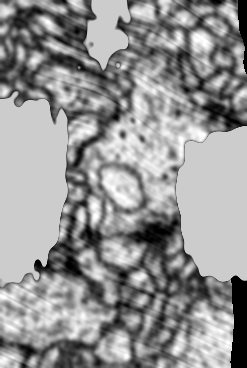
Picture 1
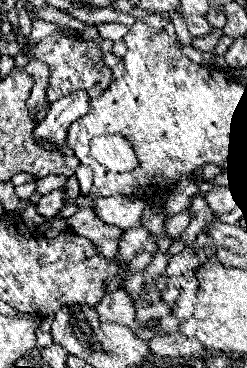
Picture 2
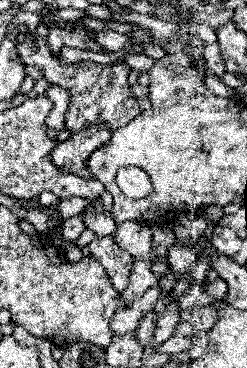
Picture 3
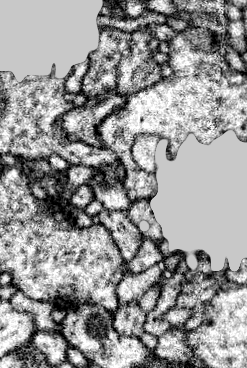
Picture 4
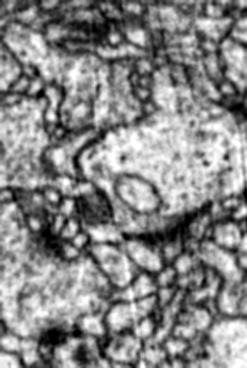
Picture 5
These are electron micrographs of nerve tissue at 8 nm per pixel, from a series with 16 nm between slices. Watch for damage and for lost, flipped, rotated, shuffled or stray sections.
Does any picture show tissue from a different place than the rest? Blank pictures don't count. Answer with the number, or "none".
none

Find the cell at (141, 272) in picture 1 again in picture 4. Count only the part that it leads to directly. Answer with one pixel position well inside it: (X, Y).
(149, 255)

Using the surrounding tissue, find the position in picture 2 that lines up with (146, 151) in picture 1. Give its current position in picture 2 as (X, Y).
(141, 110)

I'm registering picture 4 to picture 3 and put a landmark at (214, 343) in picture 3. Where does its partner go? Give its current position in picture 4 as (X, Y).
(208, 315)

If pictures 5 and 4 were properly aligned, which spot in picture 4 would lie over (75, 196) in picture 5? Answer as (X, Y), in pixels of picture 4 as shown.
(89, 164)

